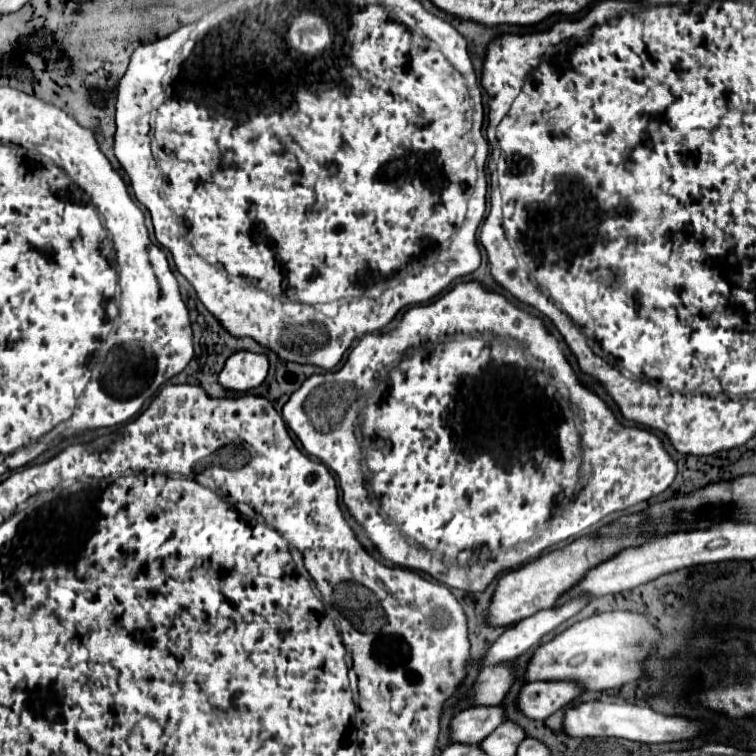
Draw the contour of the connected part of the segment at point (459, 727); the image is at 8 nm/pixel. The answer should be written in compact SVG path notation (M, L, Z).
M503 704L467 708L453 718L451 738L453 742L479 744L505 720L507 720L507 710L503 708Z

